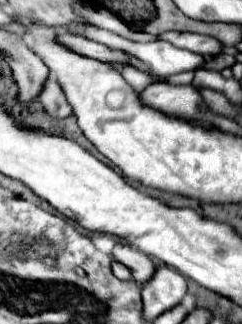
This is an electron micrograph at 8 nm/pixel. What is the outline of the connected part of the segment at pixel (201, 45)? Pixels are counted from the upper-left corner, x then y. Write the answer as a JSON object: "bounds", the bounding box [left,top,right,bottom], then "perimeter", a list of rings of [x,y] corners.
{"bounds":[160,31,222,57],"perimeter":[[[170,31],[170,33],[162,33],[160,39],[170,41],[172,45],[180,47],[180,49],[188,49],[200,55],[210,55],[216,57],[222,53],[222,43],[212,37],[212,35],[200,35],[200,33],[180,33],[180,31]]]}

